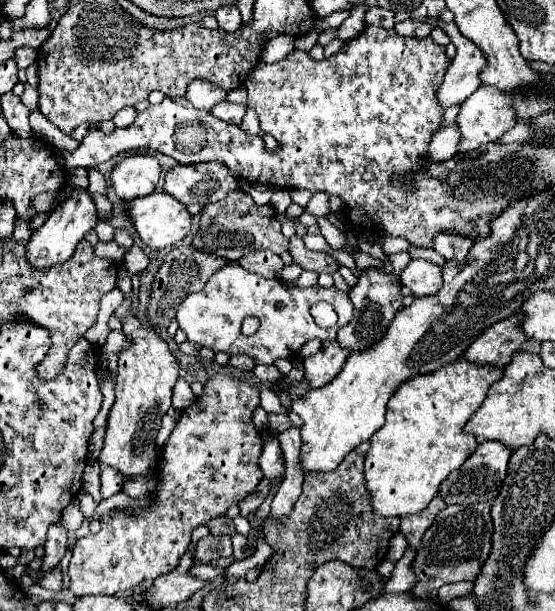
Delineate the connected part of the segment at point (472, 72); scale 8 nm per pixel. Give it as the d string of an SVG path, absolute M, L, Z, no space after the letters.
M426 17L424 21L444 29L456 47L456 57L446 71L444 83L436 91L438 105L442 109L460 105L480 87L478 71L482 69L482 63L486 63L486 59L482 59L482 51L478 51L478 47L472 41L462 37L454 21L447 23L441 19L430 19L430 17Z

